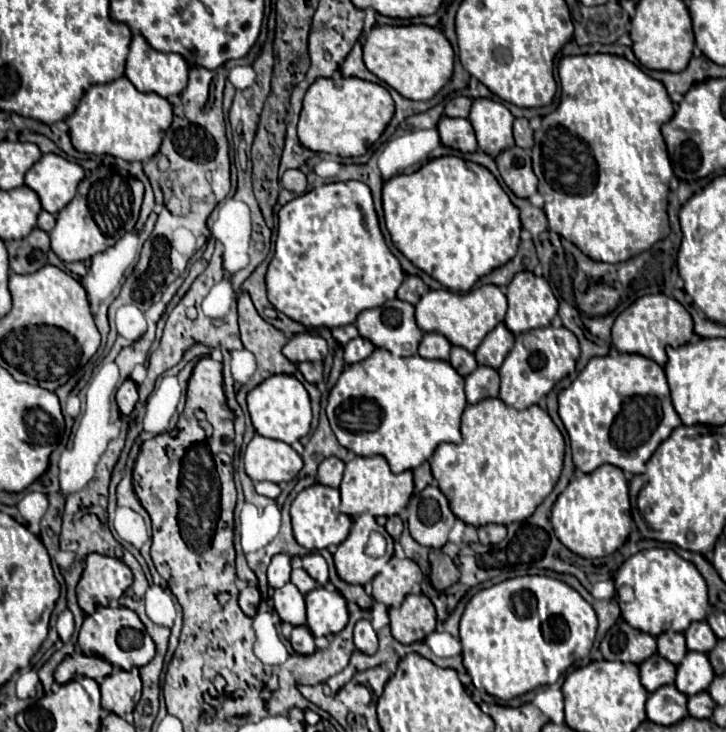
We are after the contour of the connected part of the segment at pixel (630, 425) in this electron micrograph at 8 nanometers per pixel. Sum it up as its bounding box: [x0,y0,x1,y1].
[558,349,682,475]

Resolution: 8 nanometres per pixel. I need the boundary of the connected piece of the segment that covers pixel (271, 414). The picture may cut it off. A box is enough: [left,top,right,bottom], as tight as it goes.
[248,375,312,445]

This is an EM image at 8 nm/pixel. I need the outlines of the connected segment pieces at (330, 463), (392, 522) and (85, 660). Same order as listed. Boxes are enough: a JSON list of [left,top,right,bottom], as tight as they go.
[[318,457,344,487],[384,515,402,541],[54,653,112,681]]

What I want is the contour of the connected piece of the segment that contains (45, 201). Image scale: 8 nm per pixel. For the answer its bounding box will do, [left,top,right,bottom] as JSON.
[26,153,84,215]

